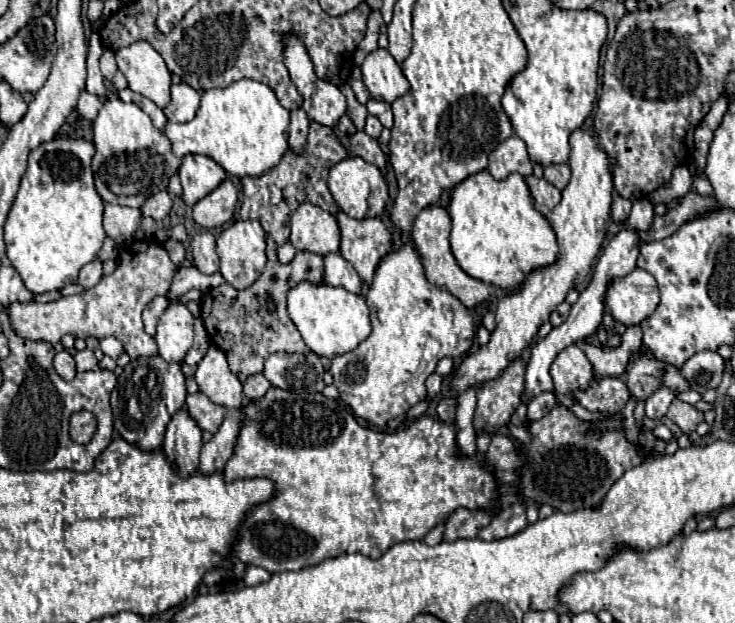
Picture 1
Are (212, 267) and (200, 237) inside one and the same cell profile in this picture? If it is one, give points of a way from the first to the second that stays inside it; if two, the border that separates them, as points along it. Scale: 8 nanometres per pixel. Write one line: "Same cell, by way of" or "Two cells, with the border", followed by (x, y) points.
Same cell, by way of (209, 263)

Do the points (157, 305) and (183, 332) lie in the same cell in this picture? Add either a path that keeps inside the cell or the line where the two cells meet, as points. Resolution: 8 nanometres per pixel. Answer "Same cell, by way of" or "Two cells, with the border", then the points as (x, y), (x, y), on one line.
Two cells, with the border (155, 337), (158, 319), (161, 317), (161, 314), (173, 302)

